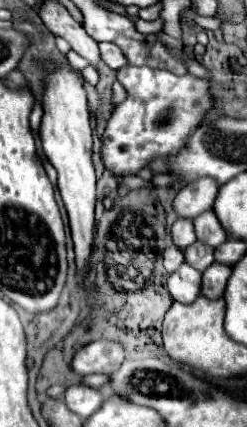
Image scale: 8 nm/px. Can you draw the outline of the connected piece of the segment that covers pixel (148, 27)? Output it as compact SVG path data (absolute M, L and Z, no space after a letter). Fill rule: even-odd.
M135 19L135 27L139 29L139 33L157 33L161 29L161 21L143 21L143 19Z

